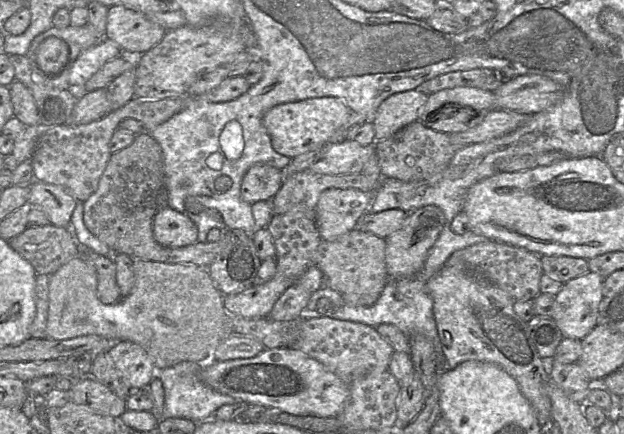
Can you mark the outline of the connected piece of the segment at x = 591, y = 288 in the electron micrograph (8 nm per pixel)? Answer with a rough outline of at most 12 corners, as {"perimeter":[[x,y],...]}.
{"perimeter":[[589,270],[565,282],[551,318],[565,338],[597,325],[603,280]]}

